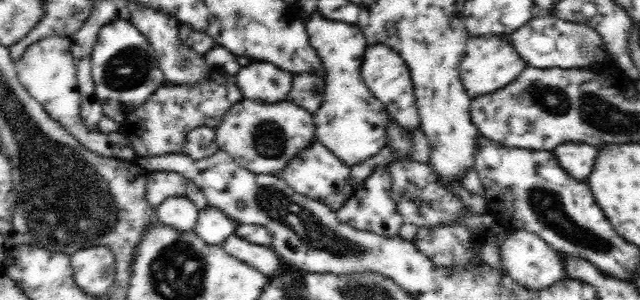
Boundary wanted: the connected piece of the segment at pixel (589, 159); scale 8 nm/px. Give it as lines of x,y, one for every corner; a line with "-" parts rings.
563,142
551,152
567,175
583,181
593,169
595,153
597,153
593,147
583,142

